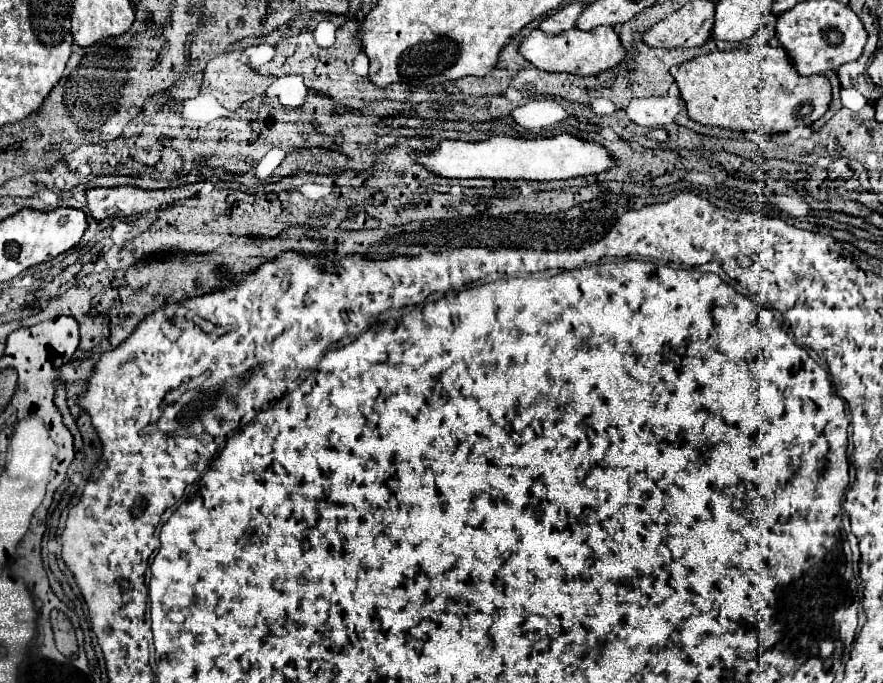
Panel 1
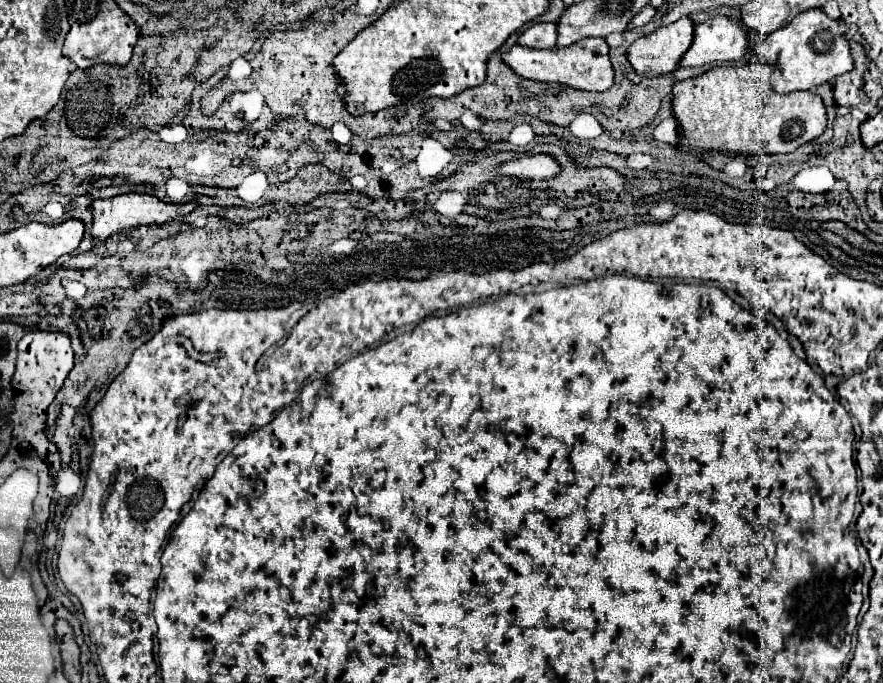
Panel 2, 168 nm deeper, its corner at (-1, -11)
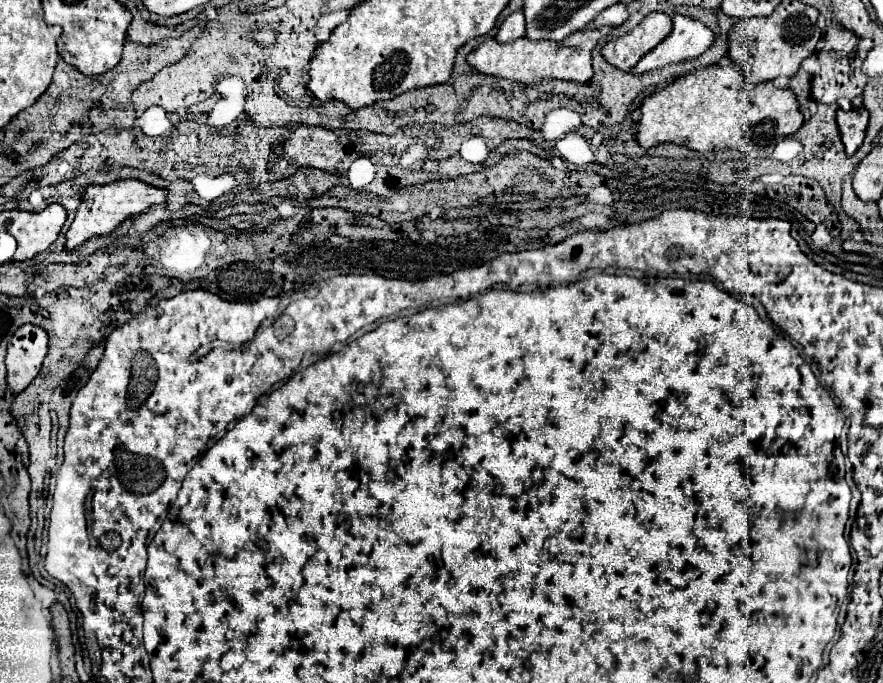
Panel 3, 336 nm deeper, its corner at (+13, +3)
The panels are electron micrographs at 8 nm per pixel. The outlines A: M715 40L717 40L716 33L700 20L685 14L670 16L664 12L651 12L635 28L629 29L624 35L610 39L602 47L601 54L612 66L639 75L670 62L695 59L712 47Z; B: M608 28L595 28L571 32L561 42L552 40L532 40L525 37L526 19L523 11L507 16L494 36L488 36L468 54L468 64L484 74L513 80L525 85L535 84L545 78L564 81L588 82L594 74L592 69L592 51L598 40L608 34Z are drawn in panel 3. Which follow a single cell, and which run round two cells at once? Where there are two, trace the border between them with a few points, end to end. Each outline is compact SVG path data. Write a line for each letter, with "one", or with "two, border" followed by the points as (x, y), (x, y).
A: two, border (673, 16), (669, 33), (650, 49), (631, 68), (631, 71)
B: two, border (494, 35), (501, 42), (524, 37)

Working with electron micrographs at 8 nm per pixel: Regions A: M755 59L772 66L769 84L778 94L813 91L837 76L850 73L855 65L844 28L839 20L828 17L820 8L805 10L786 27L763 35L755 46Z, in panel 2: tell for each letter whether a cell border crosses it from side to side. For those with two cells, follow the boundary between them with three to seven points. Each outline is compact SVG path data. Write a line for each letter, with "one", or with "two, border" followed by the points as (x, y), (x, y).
A: one

